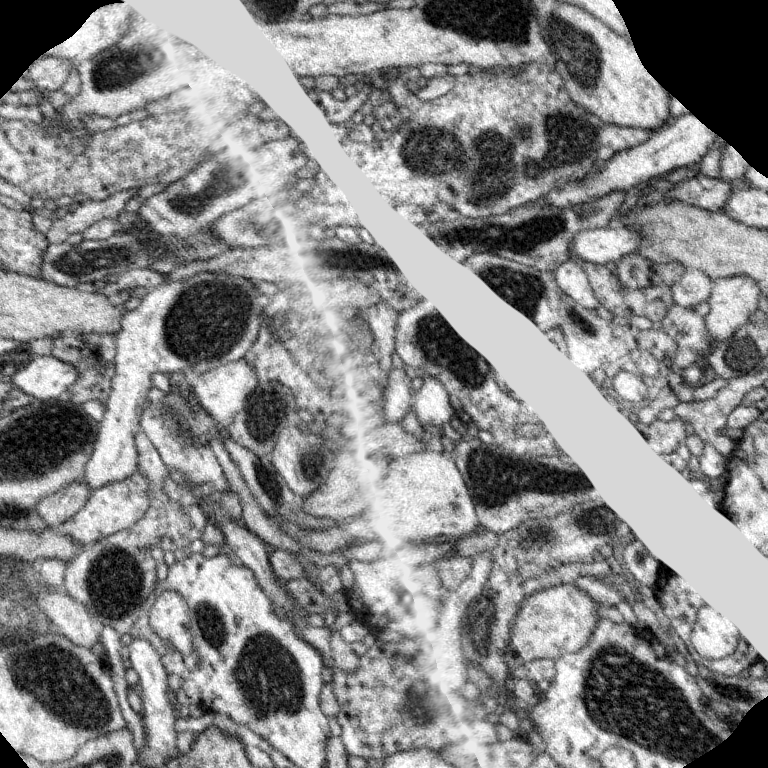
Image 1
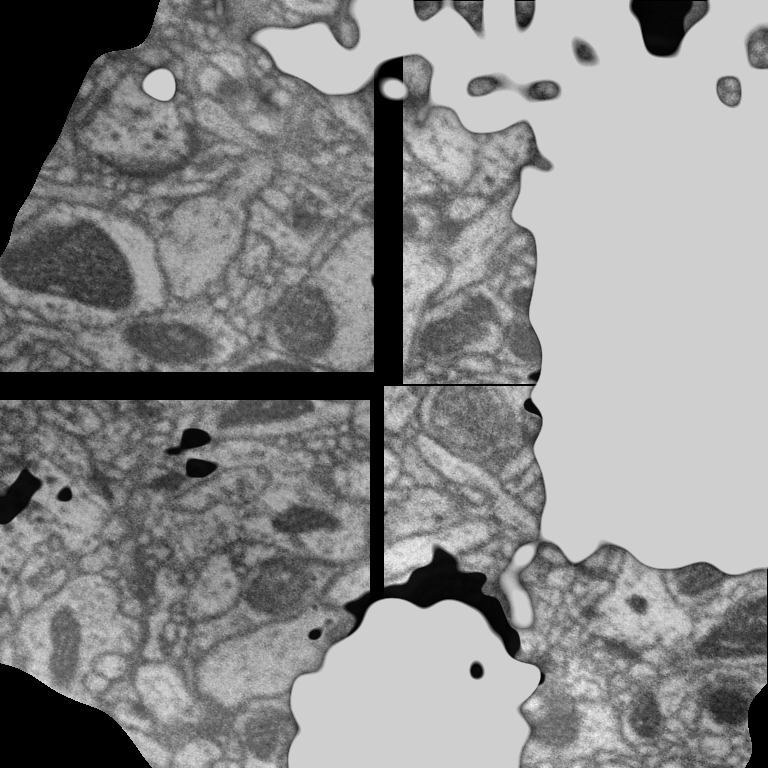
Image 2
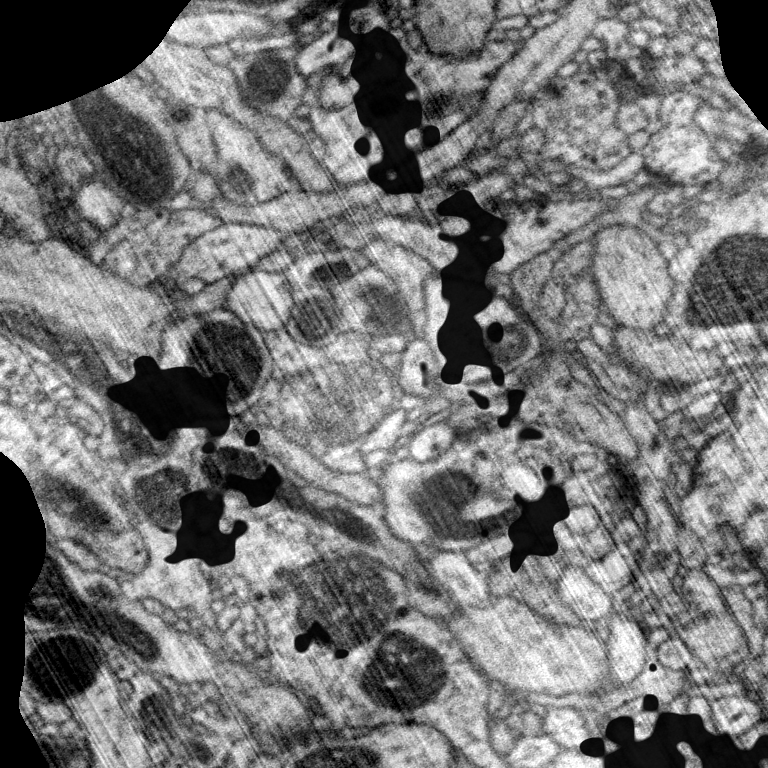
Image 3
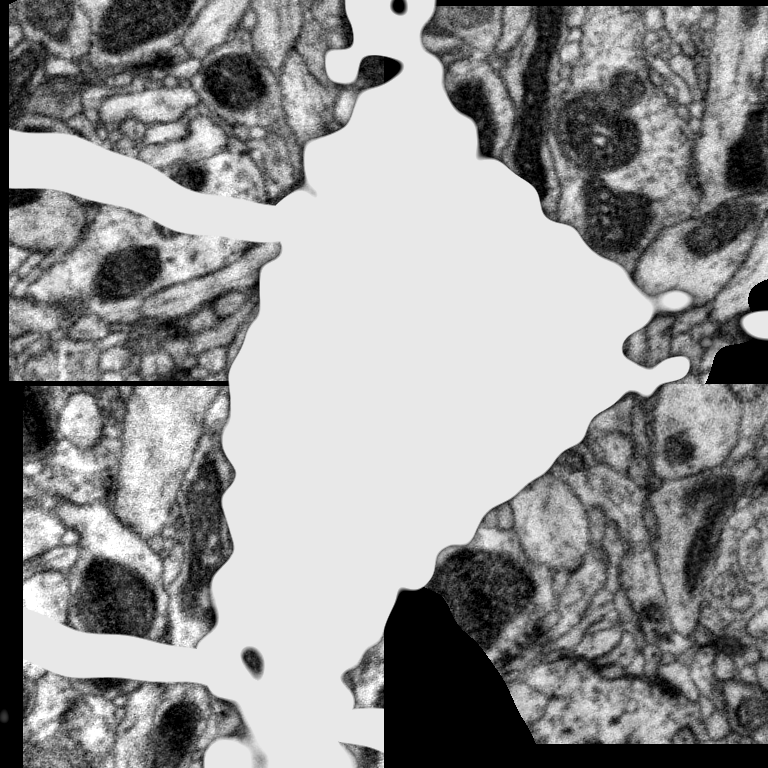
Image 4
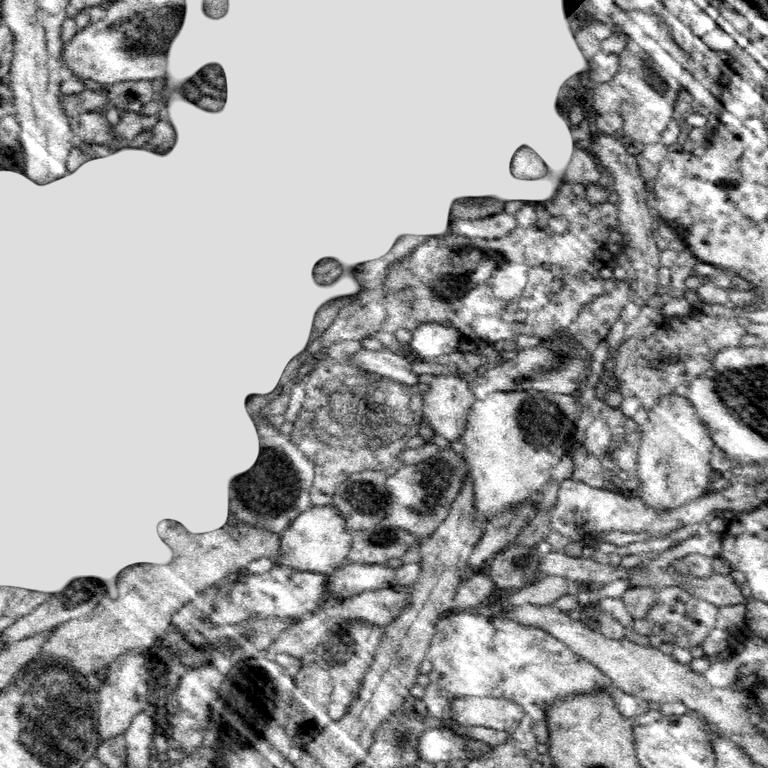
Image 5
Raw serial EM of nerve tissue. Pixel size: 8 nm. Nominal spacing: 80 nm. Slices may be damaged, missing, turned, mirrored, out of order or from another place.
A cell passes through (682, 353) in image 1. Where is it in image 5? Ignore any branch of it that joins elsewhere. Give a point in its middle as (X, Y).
(575, 165)

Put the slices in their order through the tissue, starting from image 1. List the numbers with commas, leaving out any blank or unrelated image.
1, 4, 3, 5, 2

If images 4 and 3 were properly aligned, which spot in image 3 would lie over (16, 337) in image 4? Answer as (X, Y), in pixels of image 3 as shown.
(568, 58)

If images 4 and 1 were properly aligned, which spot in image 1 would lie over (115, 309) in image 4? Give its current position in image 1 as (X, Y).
(304, 674)

